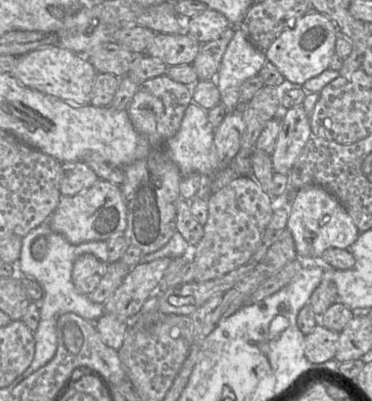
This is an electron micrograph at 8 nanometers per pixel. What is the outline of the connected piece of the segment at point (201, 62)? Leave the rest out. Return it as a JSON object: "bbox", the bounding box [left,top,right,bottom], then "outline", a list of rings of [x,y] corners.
{"bbox":[191,27,237,81],"outline":[[[230,27],[222,33],[217,39],[202,44],[197,56],[191,63],[198,81],[213,80],[215,78],[223,54],[233,38],[237,27]]]}

